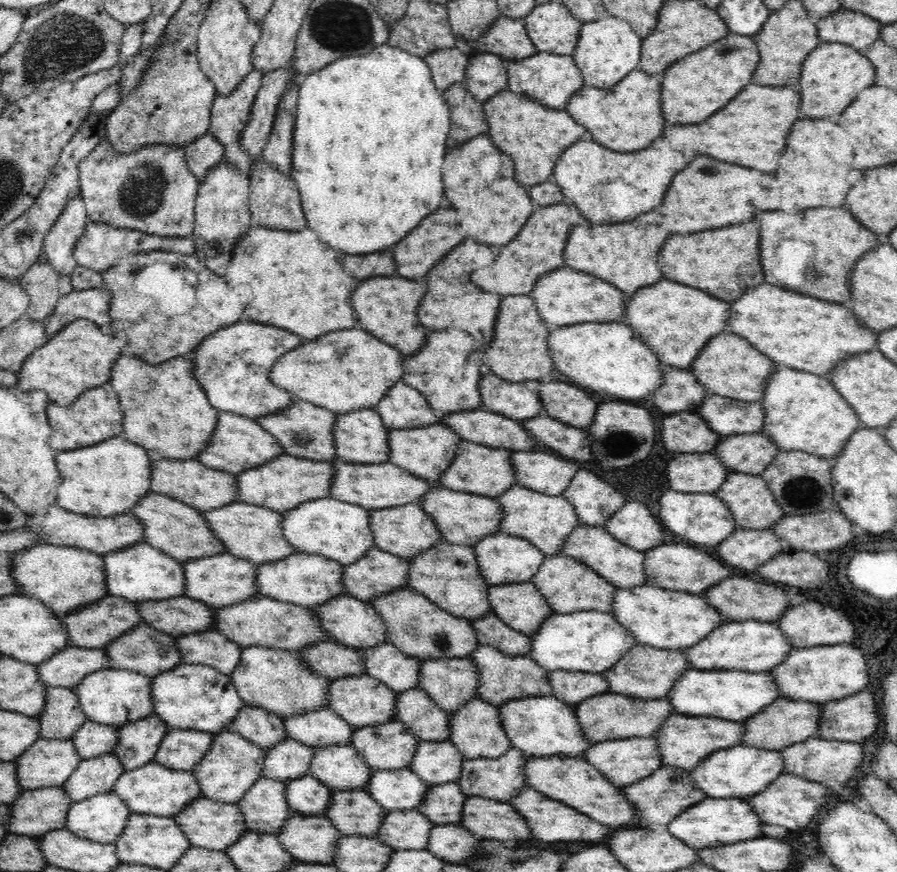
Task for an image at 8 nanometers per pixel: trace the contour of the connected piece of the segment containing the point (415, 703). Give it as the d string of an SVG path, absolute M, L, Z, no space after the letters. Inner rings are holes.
M418 688L397 694L395 716L420 741L448 741L449 713Z

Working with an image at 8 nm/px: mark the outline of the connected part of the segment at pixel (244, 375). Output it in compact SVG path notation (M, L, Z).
M230 324L206 336L194 352L194 376L202 384L210 404L218 411L257 419L289 407L294 396L271 383L271 368L284 352L300 346L292 332L262 324Z

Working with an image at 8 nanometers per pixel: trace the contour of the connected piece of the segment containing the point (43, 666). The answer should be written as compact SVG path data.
M70 645L36 665L39 679L52 687L74 690L86 675L109 668L103 649Z

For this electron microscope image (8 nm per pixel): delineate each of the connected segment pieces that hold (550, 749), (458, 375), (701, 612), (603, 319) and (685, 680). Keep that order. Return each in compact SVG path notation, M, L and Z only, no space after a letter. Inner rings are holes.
M526 696L510 700L498 706L502 728L512 747L518 748L526 756L566 755L583 757L596 742L583 735L576 712L566 703L552 696Z
M457 328L428 330L422 350L404 358L404 374L401 380L426 397L438 418L446 413L484 408L478 383L482 370L491 372L491 368L484 368L480 360L484 351L484 346L476 344L476 339L471 334Z
M653 585L616 590L612 614L640 644L658 649L684 650L698 644L729 619L722 617L700 595L670 591Z
M564 265L545 272L532 287L530 296L549 327L568 327L578 323L614 323L625 313L628 295L608 281Z
M688 669L668 691L668 701L674 713L685 716L715 717L739 723L752 718L754 714L770 708L776 700L780 700L775 680L766 672L751 673L746 671L709 671Z

